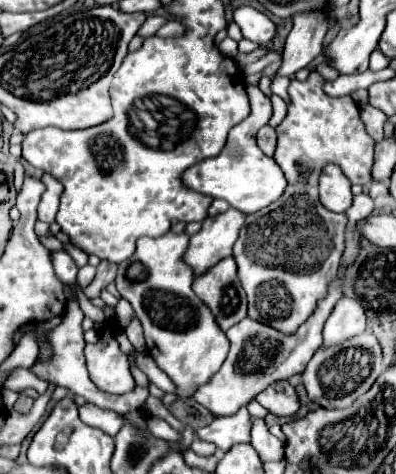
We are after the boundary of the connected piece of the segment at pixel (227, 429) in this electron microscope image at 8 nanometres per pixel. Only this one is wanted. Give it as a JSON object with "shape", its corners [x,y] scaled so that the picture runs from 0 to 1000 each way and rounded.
{"shape":[[[604,863],[588,880],[543,884],[523,901],[497,905],[492,922],[538,935],[558,956],[598,935],[629,935],[629,867]]]}

